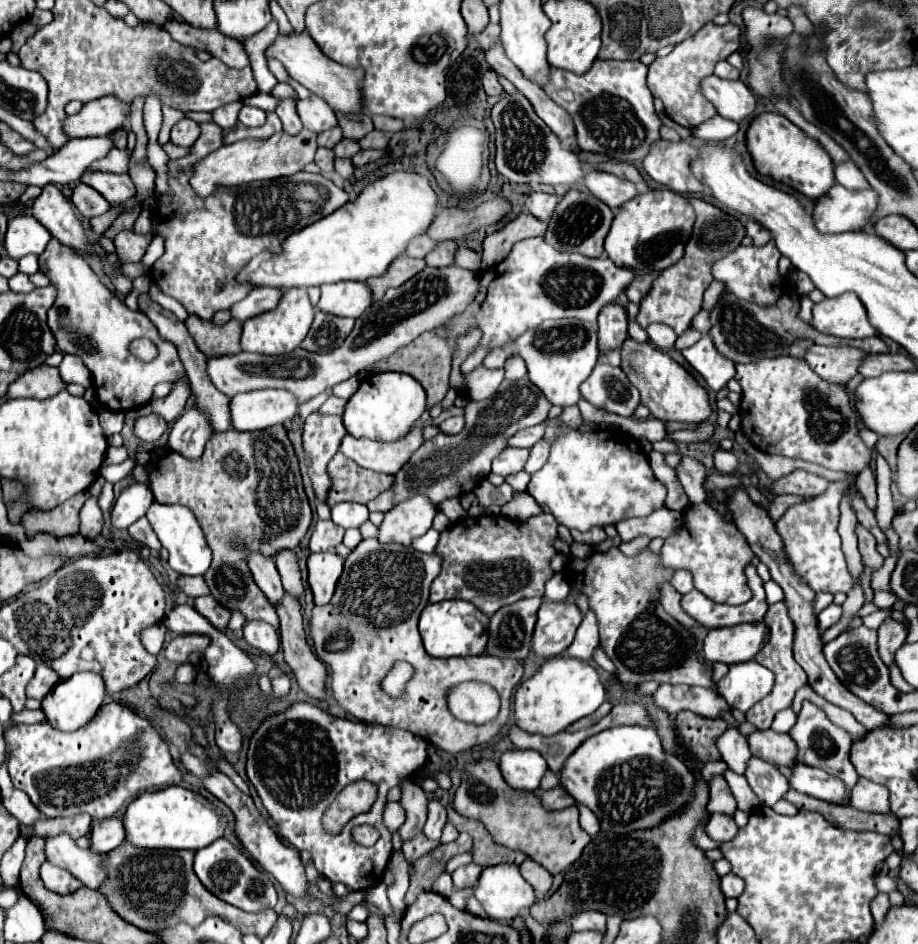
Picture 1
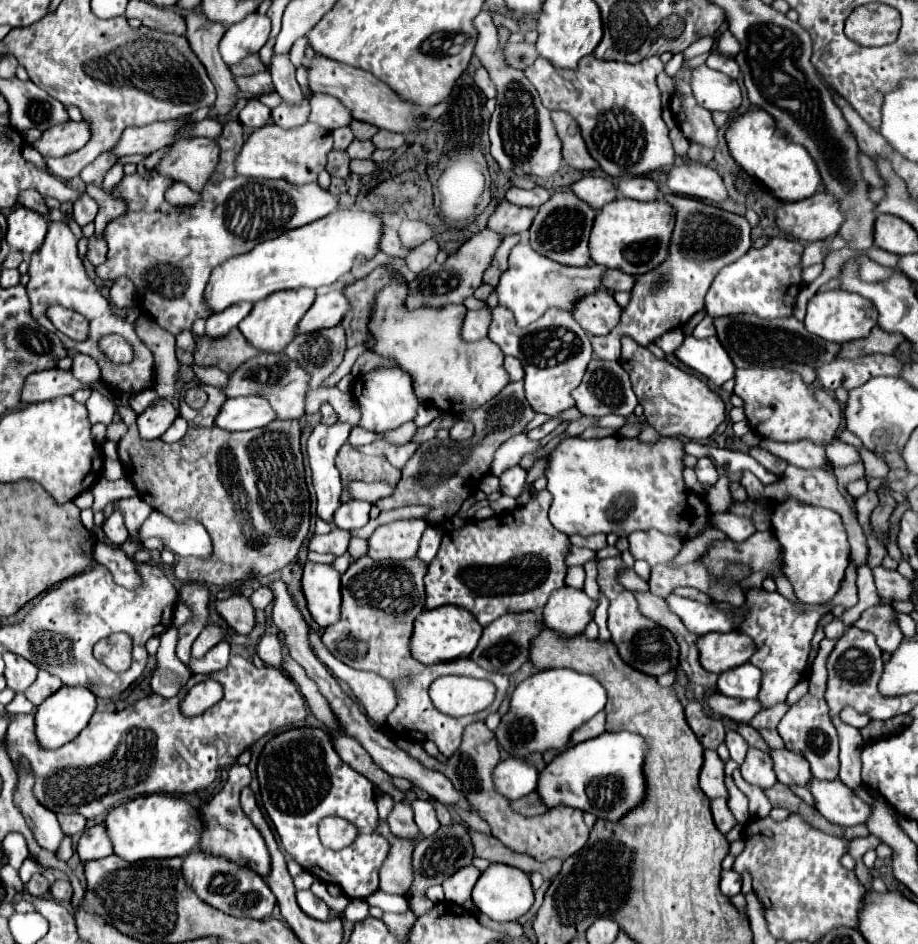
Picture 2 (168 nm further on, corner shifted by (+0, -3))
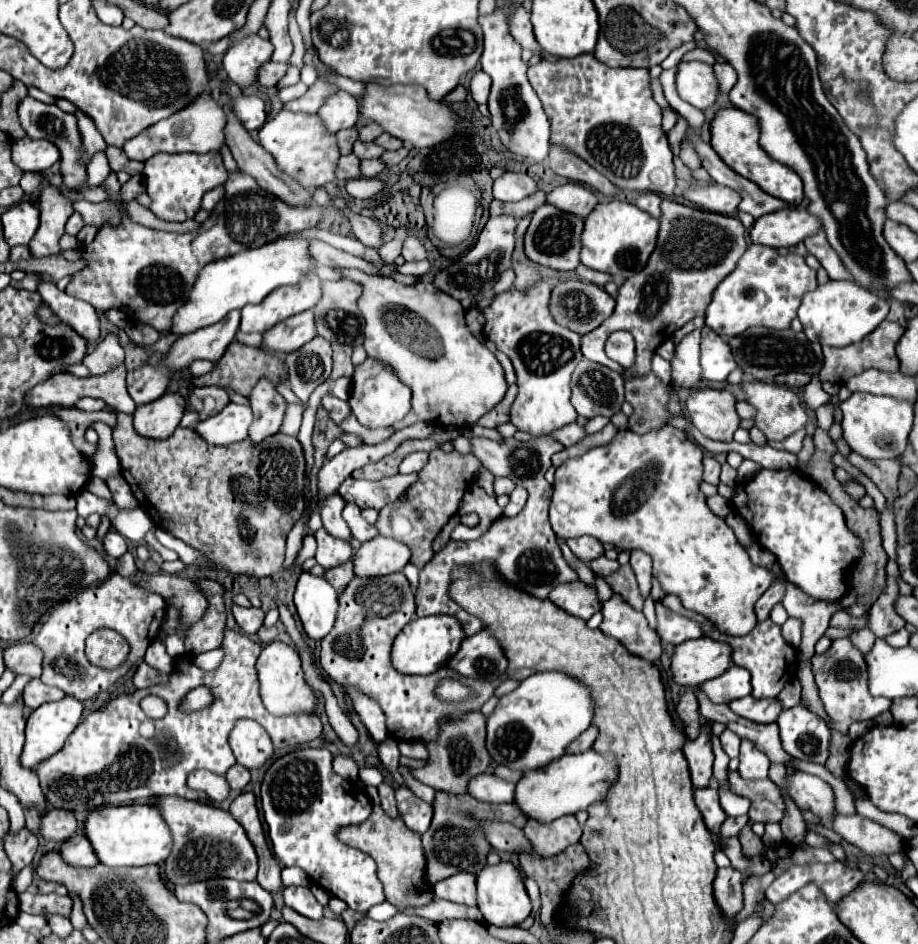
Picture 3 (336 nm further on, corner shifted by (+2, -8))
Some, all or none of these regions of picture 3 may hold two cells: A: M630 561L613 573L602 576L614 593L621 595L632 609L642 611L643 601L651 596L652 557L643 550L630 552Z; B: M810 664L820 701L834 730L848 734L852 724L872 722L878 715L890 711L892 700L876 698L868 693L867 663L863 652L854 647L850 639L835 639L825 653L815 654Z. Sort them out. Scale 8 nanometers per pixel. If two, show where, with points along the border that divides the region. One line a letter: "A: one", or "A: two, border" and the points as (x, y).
A: two, border (628, 564), (635, 582), (643, 600)
B: one

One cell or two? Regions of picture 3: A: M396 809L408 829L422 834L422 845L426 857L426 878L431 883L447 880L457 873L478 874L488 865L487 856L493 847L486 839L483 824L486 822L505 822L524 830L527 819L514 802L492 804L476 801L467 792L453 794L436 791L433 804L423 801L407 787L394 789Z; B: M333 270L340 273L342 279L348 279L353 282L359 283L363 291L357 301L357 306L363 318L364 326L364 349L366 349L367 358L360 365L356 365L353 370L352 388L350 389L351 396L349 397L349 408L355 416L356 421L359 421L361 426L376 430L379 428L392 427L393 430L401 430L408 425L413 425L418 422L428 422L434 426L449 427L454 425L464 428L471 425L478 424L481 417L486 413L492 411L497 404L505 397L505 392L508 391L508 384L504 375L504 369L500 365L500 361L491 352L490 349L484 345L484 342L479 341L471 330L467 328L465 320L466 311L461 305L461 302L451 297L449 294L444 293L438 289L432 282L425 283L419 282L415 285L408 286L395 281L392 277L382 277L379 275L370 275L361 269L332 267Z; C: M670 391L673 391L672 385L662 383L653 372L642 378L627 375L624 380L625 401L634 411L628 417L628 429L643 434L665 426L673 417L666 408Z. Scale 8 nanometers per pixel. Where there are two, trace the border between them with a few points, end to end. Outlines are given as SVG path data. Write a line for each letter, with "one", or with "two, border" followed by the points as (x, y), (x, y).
A: two, border (432, 804), (432, 817), (429, 825), (421, 833)
B: two, border (367, 356), (373, 356), (386, 362), (411, 391), (409, 410), (392, 426)
C: one

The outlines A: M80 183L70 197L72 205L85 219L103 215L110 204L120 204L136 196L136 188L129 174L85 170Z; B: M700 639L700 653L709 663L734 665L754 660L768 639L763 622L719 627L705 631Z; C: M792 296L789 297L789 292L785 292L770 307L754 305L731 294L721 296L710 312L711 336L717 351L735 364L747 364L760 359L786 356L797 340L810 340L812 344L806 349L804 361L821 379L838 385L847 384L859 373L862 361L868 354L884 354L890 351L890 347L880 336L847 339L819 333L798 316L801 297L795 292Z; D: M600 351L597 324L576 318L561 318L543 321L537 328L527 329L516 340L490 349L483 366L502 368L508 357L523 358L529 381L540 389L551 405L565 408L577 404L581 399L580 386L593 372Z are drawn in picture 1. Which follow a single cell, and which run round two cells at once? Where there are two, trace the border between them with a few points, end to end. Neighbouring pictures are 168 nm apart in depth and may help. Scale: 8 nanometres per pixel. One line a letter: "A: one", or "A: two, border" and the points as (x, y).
A: two, border (80, 182), (82, 181), (92, 186), (109, 204)
B: one
C: two, border (812, 344), (854, 346), (867, 354)
D: one

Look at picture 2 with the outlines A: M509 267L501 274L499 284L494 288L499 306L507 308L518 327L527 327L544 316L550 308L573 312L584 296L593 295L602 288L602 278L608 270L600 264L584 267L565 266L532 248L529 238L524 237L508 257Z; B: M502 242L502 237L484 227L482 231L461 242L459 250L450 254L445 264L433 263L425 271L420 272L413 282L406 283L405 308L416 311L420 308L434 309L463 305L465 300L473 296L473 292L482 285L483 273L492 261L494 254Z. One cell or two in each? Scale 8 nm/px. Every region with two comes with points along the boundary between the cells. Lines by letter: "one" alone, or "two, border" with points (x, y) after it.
A: one
B: one

